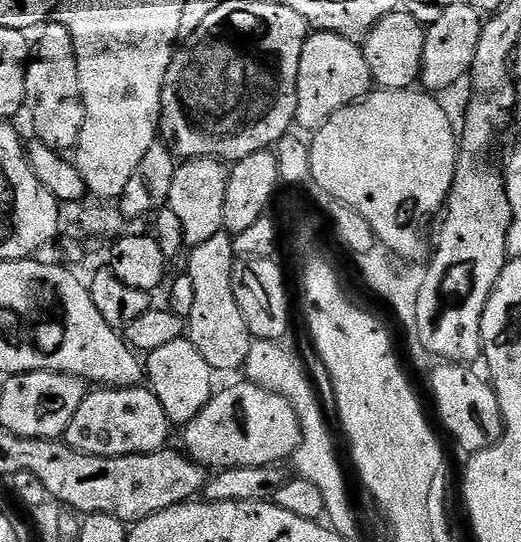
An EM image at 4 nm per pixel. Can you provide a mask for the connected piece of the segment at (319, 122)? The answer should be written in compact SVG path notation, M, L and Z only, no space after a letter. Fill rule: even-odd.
M312 31L301 50L301 66L297 70L298 127L314 130L321 127L337 110L356 104L372 91L369 62L365 62L362 47L332 32Z

